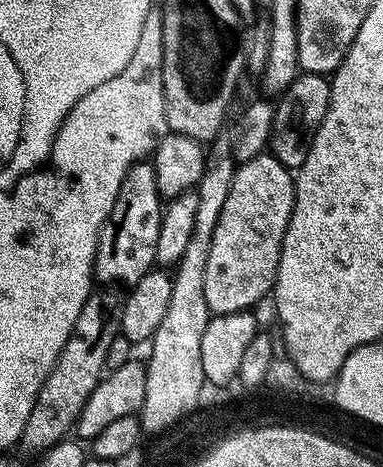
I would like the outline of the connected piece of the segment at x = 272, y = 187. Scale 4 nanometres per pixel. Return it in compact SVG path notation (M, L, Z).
M271 153L259 154L236 169L233 188L229 188L221 220L217 220L217 232L213 232L209 264L205 264L205 300L212 315L251 310L254 302L272 293L283 237L294 207L292 171L286 170Z

